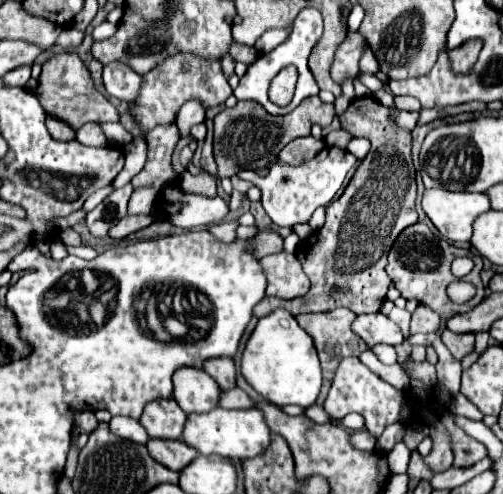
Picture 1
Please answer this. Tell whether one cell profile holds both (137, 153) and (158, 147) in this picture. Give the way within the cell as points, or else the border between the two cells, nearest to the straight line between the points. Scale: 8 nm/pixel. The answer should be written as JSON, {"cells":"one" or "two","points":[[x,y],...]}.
{"cells":"two","points":[[131,183],[131,180],[137,174],[139,174],[141,170],[143,170],[147,161],[148,146],[145,138]]}

